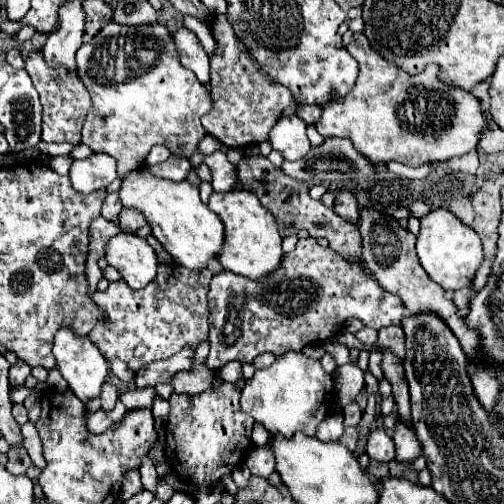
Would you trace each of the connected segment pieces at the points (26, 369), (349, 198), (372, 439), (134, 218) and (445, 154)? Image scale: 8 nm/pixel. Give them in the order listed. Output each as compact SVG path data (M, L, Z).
M18 360L16 364L10 366L10 384L24 384L24 380L30 376L30 366L24 364L24 360Z
M340 190L336 192L336 202L334 202L334 212L352 222L352 224L358 224L358 202L354 198L354 194L350 190Z
M380 428L372 430L370 436L368 436L366 454L372 460L378 460L378 462L390 462L394 458L394 442L392 442L392 438Z
M122 208L122 212L120 212L120 228L124 232L136 232L142 226L146 226L146 220L144 220L142 212L136 212L134 208Z
M356 32L346 48L358 58L360 72L344 98L324 106L316 122L322 136L350 138L356 150L374 164L398 160L406 166L422 166L478 150L480 134L488 130L482 104L472 92L444 84L438 76L440 66L428 64L420 74L410 76L376 54L362 32Z

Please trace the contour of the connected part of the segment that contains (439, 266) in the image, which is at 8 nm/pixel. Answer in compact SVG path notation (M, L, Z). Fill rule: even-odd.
M446 208L432 210L424 218L420 218L420 234L416 242L416 252L426 274L444 290L458 290L458 288L470 286L484 260L482 242L478 234Z

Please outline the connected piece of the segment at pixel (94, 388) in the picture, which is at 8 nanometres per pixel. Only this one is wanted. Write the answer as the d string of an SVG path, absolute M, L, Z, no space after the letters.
M60 328L54 336L52 352L56 356L56 366L58 366L60 374L66 378L70 390L82 402L100 396L100 386L104 384L104 378L108 374L108 362L104 360L104 356L96 348L96 344L92 344L92 340L88 340L88 336L76 336L76 332L72 328Z

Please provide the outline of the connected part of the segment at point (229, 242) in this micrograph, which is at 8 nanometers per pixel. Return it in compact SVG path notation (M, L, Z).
M232 190L224 194L212 194L208 208L214 210L224 222L224 246L218 252L218 260L224 270L230 270L240 276L248 276L252 280L268 276L272 270L280 266L282 260L282 236L278 234L278 224L268 212L254 192L248 190Z

